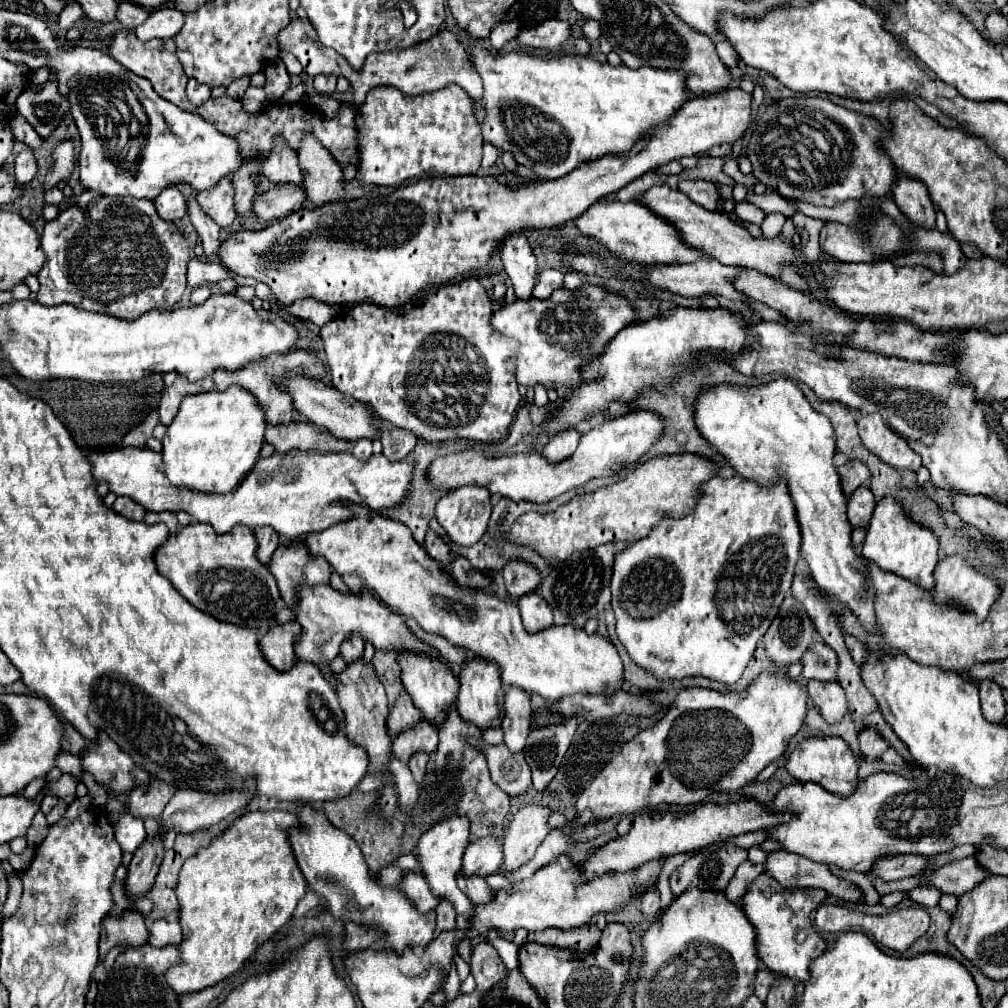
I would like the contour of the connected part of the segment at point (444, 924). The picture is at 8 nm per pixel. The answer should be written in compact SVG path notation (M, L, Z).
M440 898L440 904L436 906L434 912L436 912L436 930L434 930L436 936L456 926L456 910L454 906L450 906L450 902L446 902L446 898Z

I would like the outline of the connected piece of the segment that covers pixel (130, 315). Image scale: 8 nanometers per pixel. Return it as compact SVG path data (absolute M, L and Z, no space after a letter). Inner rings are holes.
M100 196L88 206L70 206L46 224L42 248L48 256L38 274L38 302L44 306L74 304L84 310L114 314L124 320L134 320L152 308L174 306L186 290L186 264L190 248L174 222L166 222L156 214L154 202L130 196Z

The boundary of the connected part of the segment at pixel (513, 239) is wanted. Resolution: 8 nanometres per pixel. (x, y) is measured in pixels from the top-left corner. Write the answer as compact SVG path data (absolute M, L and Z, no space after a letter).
M522 232L510 234L502 238L500 258L504 262L504 270L512 280L514 292L520 300L528 300L532 296L532 288L538 278L538 262L532 254L532 248Z

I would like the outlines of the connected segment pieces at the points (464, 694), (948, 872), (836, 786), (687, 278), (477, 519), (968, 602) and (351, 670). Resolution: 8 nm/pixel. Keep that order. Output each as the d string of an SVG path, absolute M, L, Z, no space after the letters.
M474 654L468 656L466 666L462 666L460 674L460 692L458 692L458 700L456 700L456 710L458 714L466 720L476 724L480 730L492 728L492 726L500 726L502 724L502 700L504 700L504 690L502 690L502 680L500 680L500 672L498 666L494 666L494 662L486 662L484 658L478 658Z
M968 856L962 860L954 860L928 876L922 876L920 884L932 886L932 888L940 890L942 894L952 894L958 898L958 896L970 892L986 876L988 876L988 872L976 864L976 858Z
M812 736L812 738L806 738L786 758L786 770L796 780L800 780L800 782L816 782L822 788L826 788L828 792L834 792L838 796L850 796L850 792L858 784L856 756L848 748L848 744L838 736L828 736L828 738Z
M700 258L698 262L692 262L692 264L678 264L678 266L654 266L648 270L648 276L650 276L650 282L654 282L654 286L658 288L666 288L674 294L680 294L680 296L692 296L692 298L698 298L698 296L724 296L724 298L730 298L730 300L742 300L742 294L734 290L730 278L734 278L734 274L738 274L738 266L724 266L720 264L718 260L714 258Z
M484 486L454 488L436 506L436 520L460 546L472 546L482 538L490 514L490 492Z
M954 554L954 556L946 556L944 560L938 562L936 570L934 570L934 578L936 578L936 588L934 588L934 596L938 600L948 600L948 602L956 602L962 610L968 610L972 614L976 614L978 618L986 618L990 606L996 602L998 594L1000 594L1000 584L994 578L988 578L980 572L976 572L962 556Z
M360 658L360 662L348 662L346 670L336 674L338 686L338 698L340 698L340 706L346 714L346 728L348 728L348 736L354 738L354 742L358 746L364 746L368 750L370 756L370 772L380 772L388 760L390 760L390 750L392 750L392 740L388 736L386 730L386 716L388 716L388 700L386 700L386 692L382 682L378 680L378 676L374 674L374 666L372 662L366 662L364 658Z

